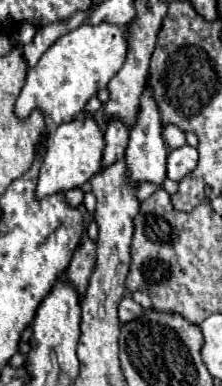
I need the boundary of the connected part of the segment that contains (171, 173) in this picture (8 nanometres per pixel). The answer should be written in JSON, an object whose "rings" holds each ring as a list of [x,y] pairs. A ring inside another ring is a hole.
{"rings":[[[183,145],[179,149],[173,149],[167,157],[167,177],[171,181],[183,179],[187,173],[191,173],[197,167],[199,153],[191,145]]]}

